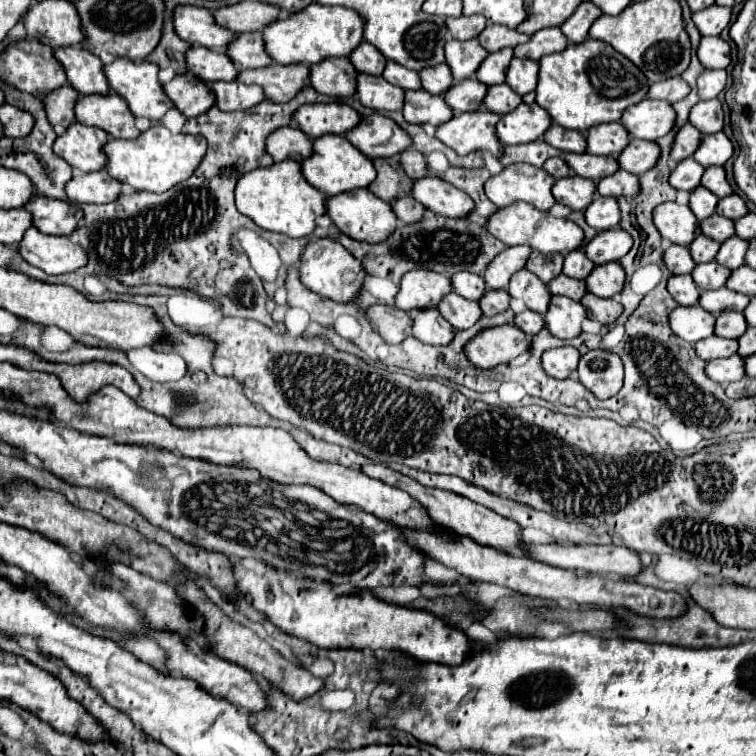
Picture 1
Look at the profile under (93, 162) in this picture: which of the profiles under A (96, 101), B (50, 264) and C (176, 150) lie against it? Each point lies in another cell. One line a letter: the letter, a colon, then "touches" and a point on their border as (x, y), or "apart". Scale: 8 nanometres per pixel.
A: touches (94, 126)
B: apart
C: touches (104, 152)

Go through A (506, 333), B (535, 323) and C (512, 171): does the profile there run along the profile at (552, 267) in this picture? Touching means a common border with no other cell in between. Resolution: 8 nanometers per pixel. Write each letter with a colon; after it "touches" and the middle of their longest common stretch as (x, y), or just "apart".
A: apart
B: apart
C: apart

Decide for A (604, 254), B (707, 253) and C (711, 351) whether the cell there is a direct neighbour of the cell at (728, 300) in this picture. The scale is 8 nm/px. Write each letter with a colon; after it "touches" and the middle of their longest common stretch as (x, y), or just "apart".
A: apart
B: apart
C: apart

